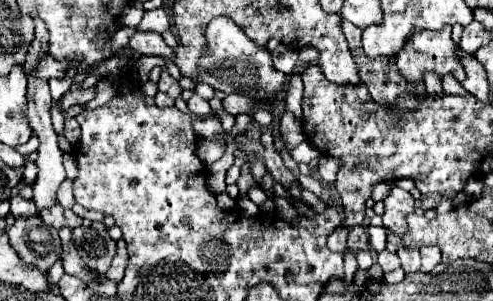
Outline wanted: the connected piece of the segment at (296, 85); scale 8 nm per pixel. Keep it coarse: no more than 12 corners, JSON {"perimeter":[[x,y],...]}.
{"perimeter":[[291,75],[285,97],[285,111],[301,111],[303,81]]}

